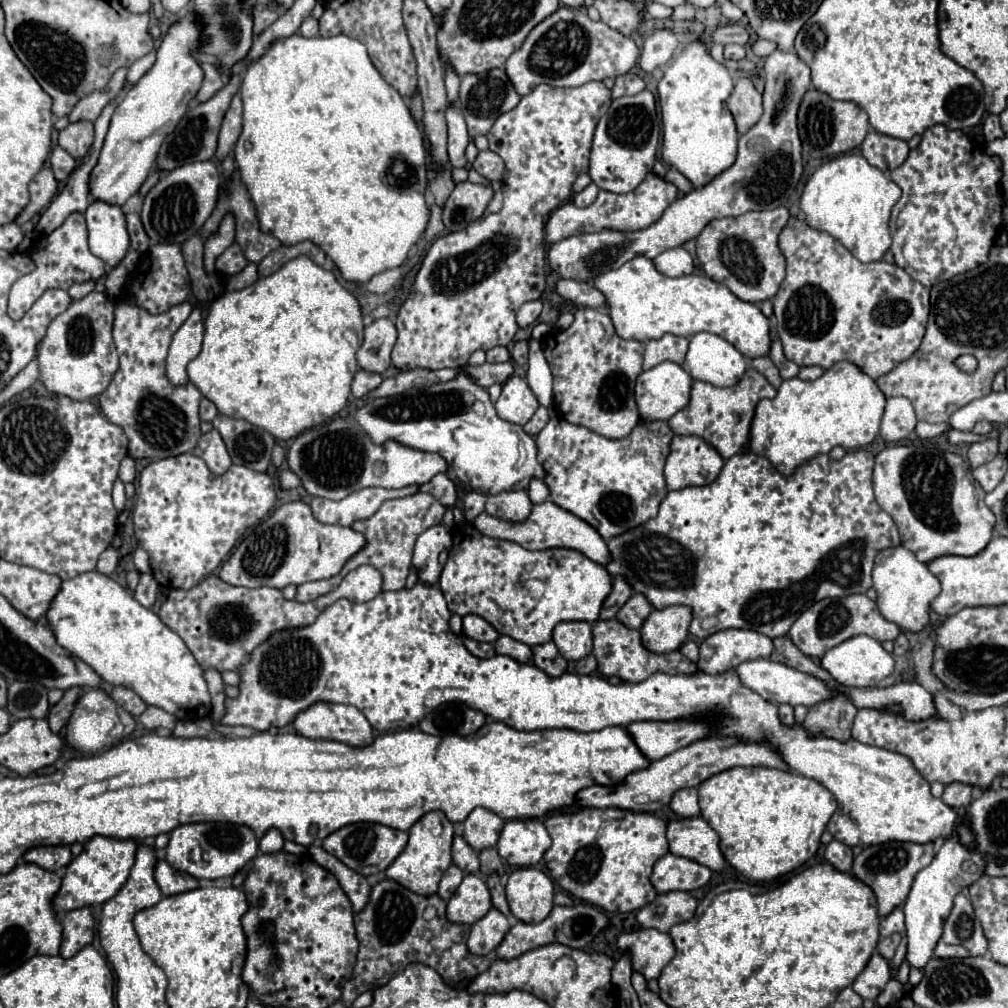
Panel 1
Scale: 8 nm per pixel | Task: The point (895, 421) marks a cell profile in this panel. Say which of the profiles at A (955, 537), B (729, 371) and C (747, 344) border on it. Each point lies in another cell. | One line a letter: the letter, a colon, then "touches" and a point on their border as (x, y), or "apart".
A: touches (895, 442)
B: apart
C: apart

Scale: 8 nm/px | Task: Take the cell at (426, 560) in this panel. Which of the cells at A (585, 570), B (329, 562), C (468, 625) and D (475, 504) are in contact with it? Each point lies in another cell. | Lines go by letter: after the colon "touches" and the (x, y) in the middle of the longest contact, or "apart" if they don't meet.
A: touches (447, 555)
B: apart
C: apart
D: apart

